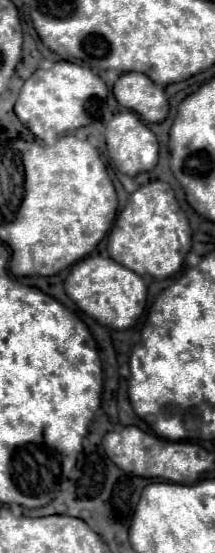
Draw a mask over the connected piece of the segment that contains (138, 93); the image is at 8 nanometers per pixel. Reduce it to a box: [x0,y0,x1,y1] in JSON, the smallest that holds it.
[113,73,169,123]

